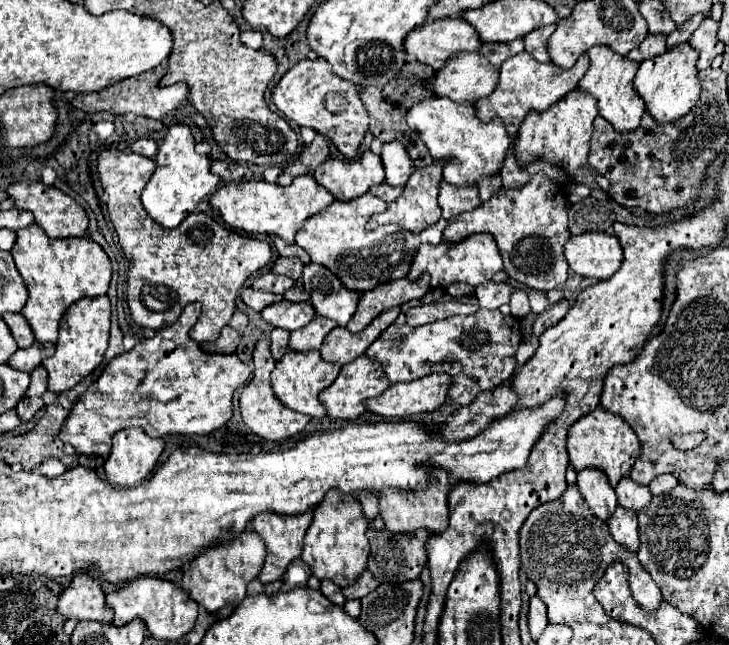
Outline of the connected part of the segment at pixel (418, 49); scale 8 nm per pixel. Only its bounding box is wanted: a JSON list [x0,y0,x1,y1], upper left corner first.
[404,16,480,70]

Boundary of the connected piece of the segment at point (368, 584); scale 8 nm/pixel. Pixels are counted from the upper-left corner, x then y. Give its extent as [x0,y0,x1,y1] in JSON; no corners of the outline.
[342,570,380,600]

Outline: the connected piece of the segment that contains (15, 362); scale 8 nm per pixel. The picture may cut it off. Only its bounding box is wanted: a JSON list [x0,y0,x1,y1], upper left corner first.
[10,342,54,372]

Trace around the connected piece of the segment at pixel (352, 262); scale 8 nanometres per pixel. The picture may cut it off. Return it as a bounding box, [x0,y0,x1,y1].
[296,192,448,292]

